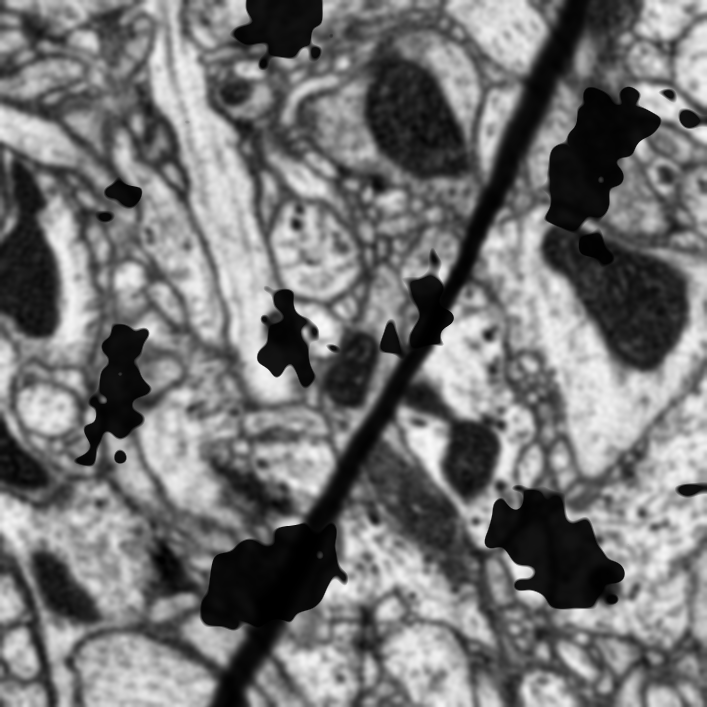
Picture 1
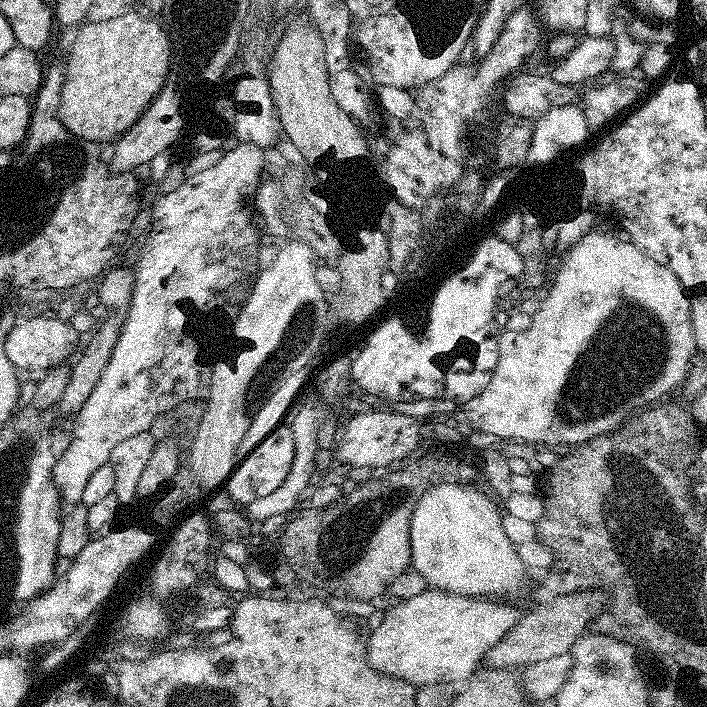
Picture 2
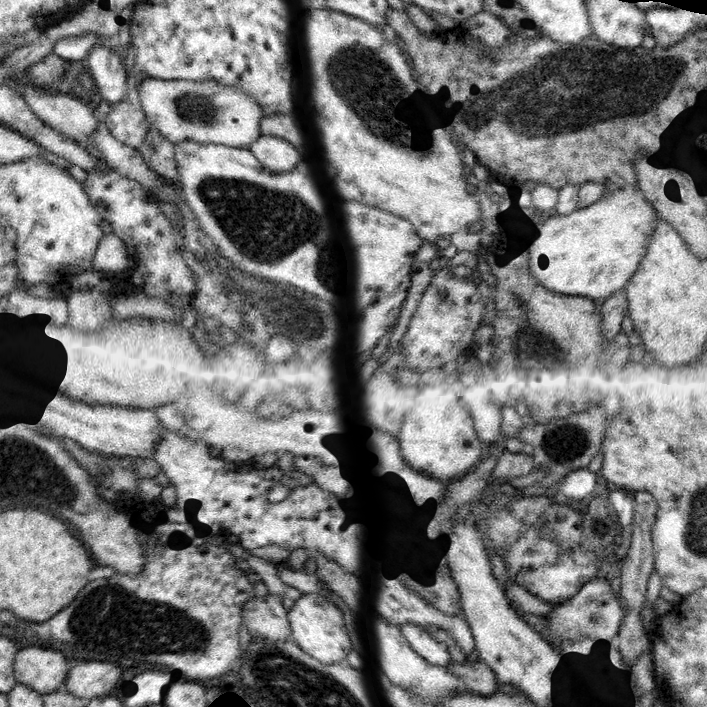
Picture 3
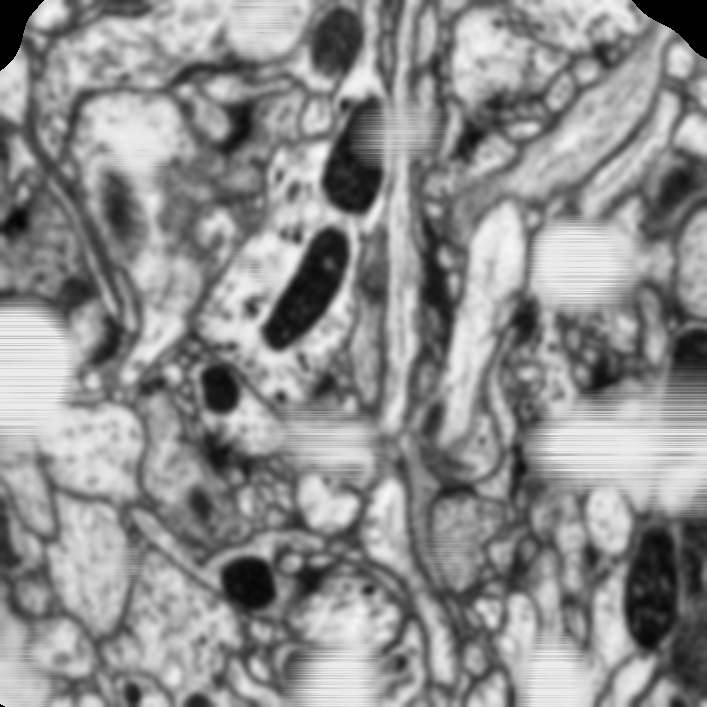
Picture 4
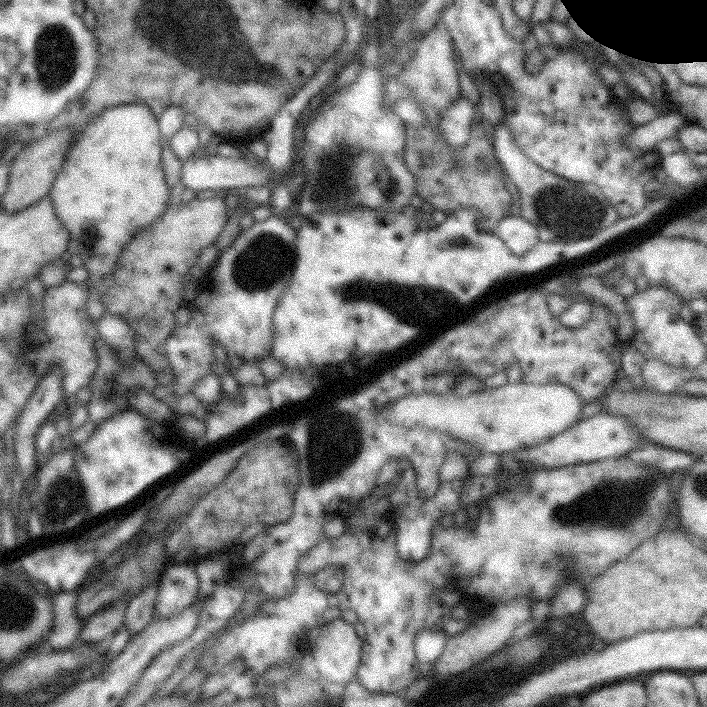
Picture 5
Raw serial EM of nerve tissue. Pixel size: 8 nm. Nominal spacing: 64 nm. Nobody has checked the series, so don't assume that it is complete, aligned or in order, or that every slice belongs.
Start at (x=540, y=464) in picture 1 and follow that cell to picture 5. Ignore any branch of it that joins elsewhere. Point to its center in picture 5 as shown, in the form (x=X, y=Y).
(x=517, y=235)

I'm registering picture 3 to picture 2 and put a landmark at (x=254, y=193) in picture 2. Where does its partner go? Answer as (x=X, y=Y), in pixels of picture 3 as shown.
(x=226, y=462)

